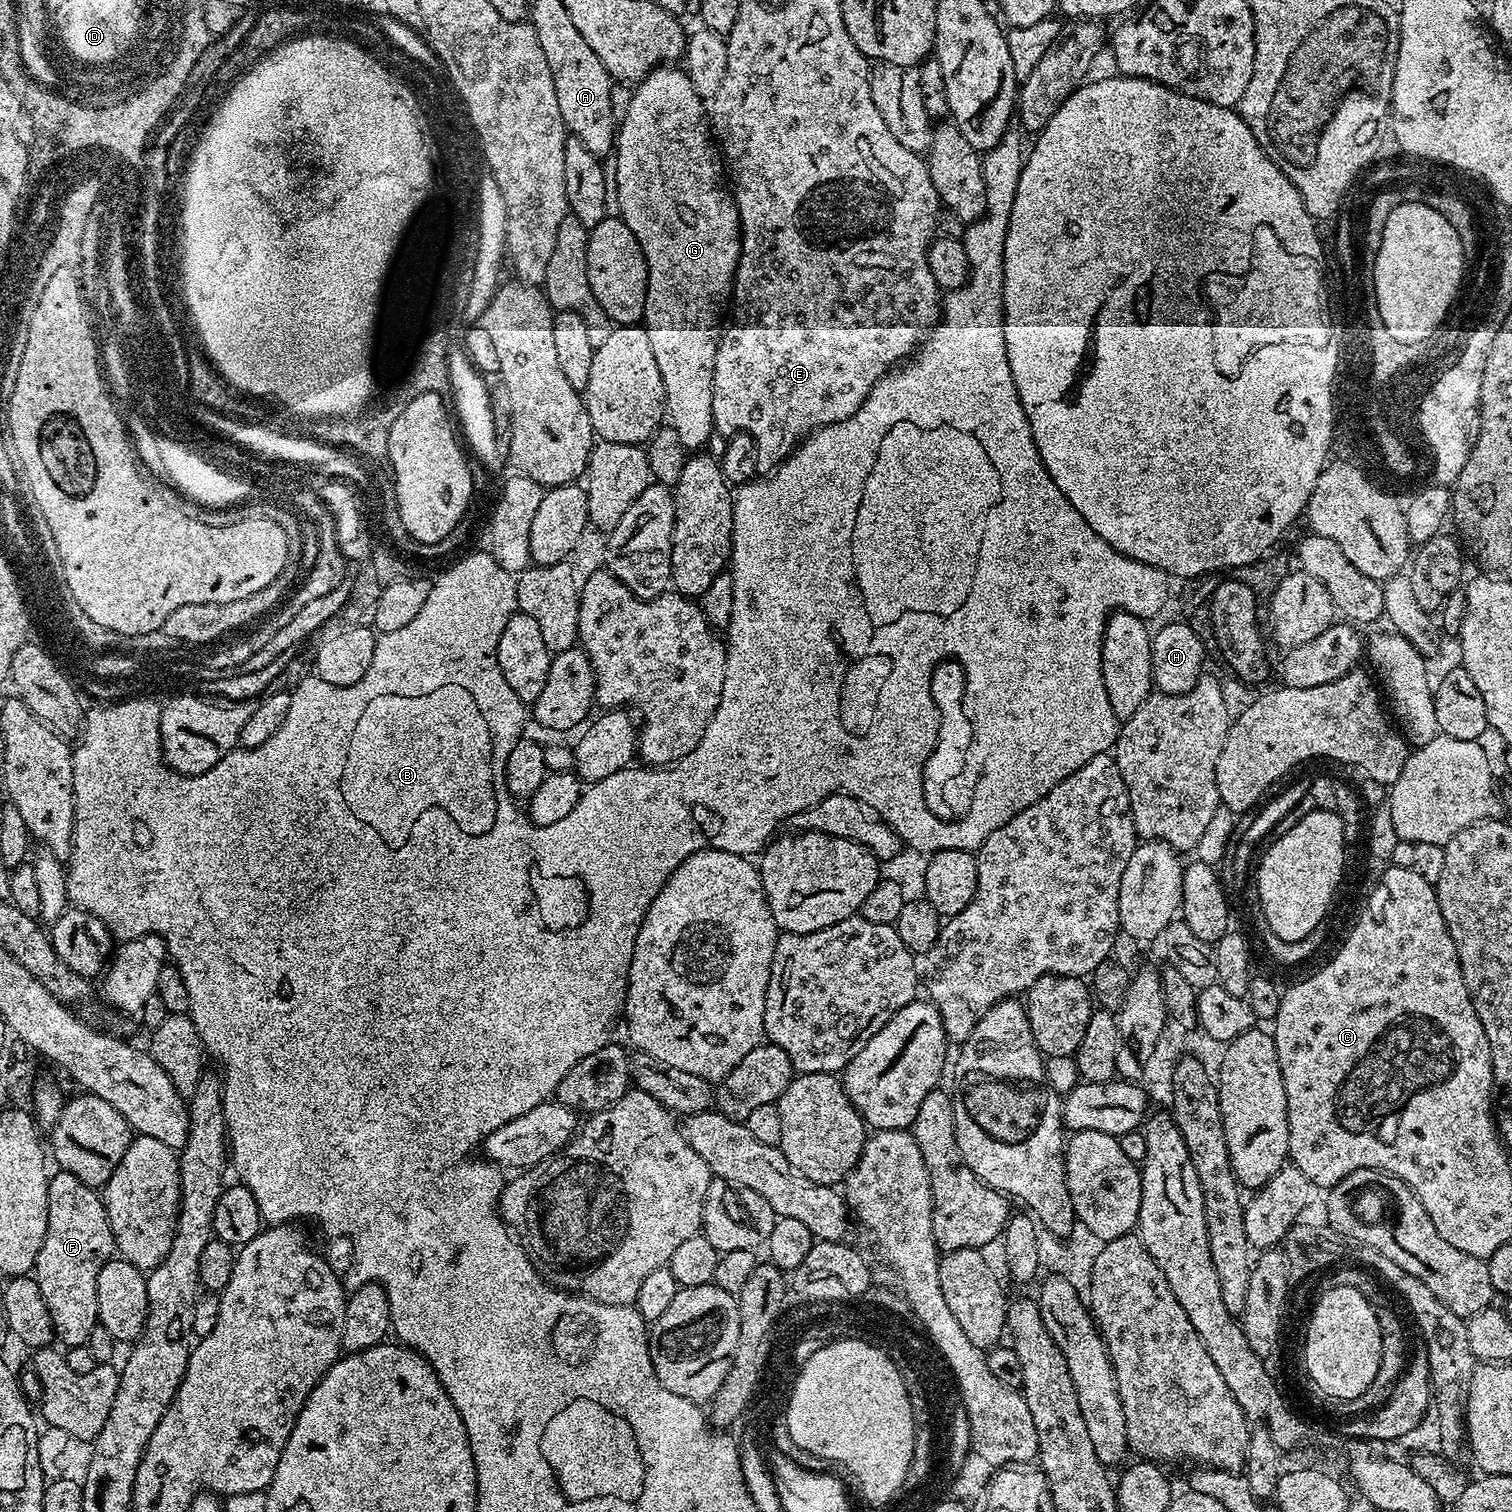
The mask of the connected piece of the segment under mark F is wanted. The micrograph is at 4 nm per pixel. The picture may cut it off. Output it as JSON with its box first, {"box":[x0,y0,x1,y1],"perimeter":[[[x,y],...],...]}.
{"box":[34,1170,116,1349],"perimeter":[[[59,1170],[53,1171],[48,1181],[48,1221],[46,1222],[46,1238],[42,1238],[42,1250],[38,1250],[34,1278],[38,1282],[38,1290],[42,1290],[42,1298],[46,1298],[46,1310],[50,1310],[50,1322],[56,1331],[55,1339],[57,1341],[61,1340],[61,1342],[64,1343],[63,1347],[65,1349],[87,1345],[88,1339],[90,1338],[90,1330],[94,1330],[98,1327],[98,1274],[102,1271],[102,1266],[106,1266],[106,1262],[113,1259],[116,1251],[115,1236],[111,1232],[110,1218],[107,1217],[107,1212],[104,1209],[101,1193],[95,1188],[86,1186],[86,1182],[74,1178],[74,1174],[61,1172]]]}

